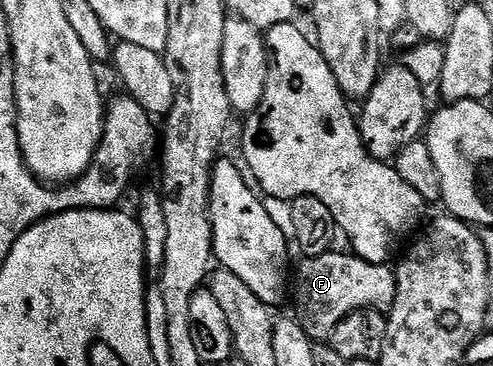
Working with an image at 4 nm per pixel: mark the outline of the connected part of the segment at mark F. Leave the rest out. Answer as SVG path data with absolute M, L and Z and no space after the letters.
M330 251L304 258L293 281L295 320L312 342L326 342L333 329L351 312L388 312L396 297L396 277L388 264L367 262L353 253Z

